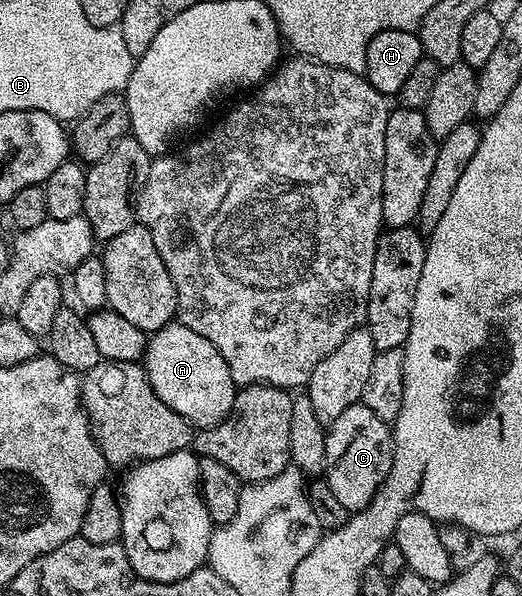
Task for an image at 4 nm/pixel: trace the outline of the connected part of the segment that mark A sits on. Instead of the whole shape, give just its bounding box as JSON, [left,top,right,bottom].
[144,322,236,429]

